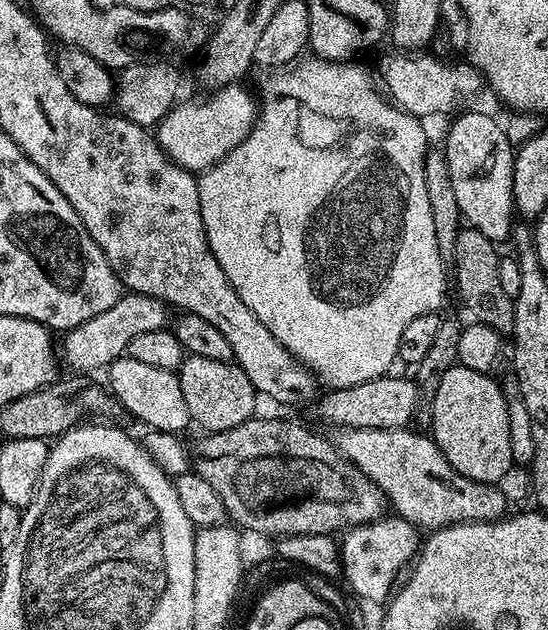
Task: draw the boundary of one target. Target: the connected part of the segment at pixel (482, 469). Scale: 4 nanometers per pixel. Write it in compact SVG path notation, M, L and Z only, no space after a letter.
M455 365L440 377L432 400L432 438L444 457L464 477L481 483L501 484L515 466L512 441L508 441L508 413L502 389L493 374Z

